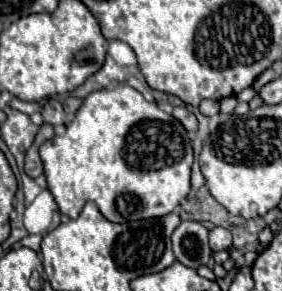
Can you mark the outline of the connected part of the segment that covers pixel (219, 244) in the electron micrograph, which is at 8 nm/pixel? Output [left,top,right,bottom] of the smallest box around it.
[209,228,233,252]

